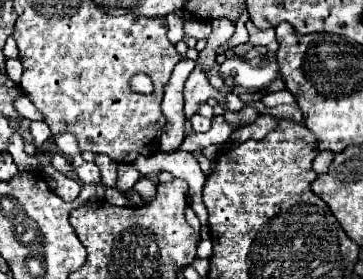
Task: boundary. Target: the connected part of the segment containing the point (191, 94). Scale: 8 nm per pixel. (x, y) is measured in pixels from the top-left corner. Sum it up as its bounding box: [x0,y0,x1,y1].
[185,66,232,120]

